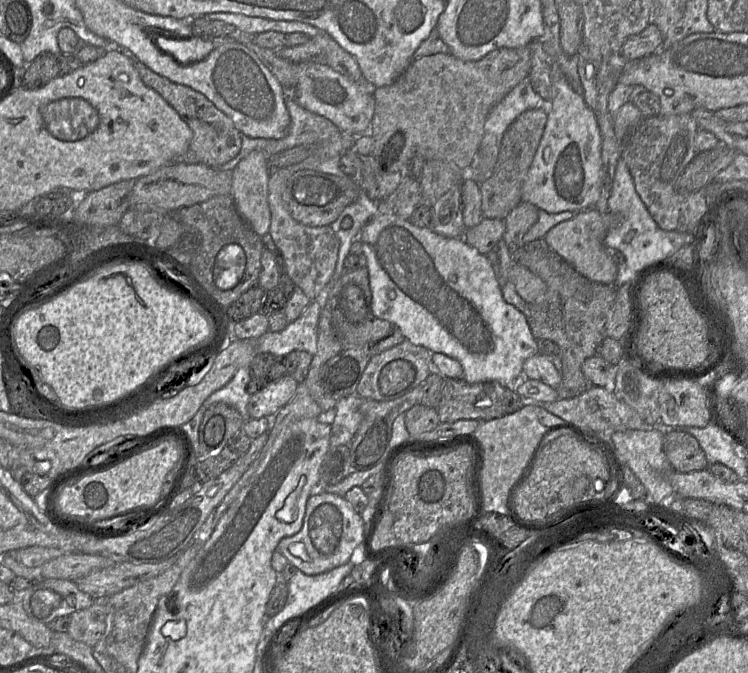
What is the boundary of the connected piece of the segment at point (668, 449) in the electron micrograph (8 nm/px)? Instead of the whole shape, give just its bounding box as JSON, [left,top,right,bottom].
[663,432,709,472]

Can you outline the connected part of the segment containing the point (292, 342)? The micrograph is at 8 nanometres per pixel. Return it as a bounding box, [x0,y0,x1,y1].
[257,287,321,358]

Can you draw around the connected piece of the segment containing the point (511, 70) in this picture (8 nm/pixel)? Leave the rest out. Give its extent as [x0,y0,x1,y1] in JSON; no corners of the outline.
[369,45,531,175]

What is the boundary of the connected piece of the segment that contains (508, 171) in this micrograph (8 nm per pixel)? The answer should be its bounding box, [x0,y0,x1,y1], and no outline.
[480,108,548,219]

